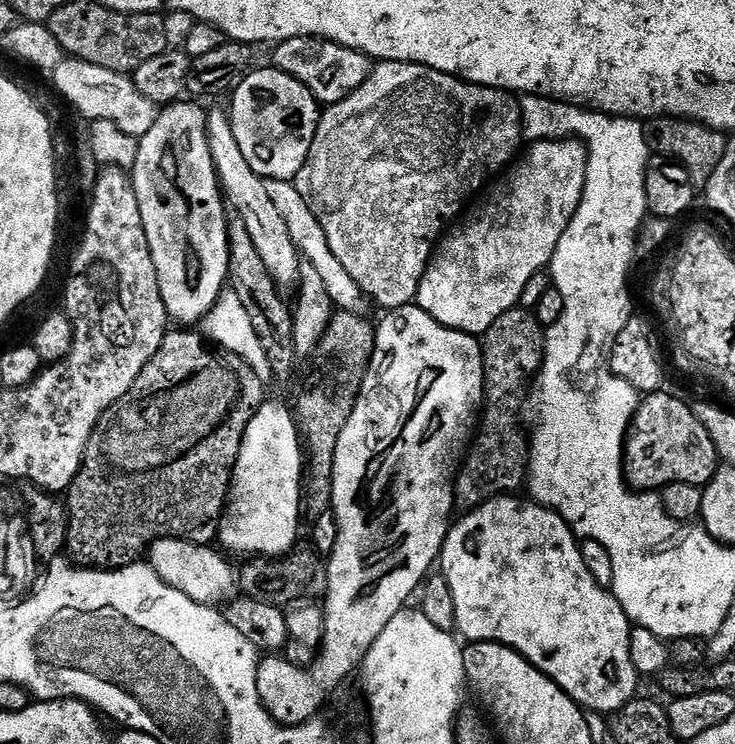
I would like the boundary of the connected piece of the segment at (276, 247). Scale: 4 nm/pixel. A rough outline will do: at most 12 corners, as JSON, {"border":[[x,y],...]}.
{"border":[[209,111],[210,150],[225,201],[246,224],[277,285],[302,258],[234,138],[229,113]]}

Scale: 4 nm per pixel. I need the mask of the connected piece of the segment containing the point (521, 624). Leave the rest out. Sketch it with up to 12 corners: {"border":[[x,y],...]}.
{"border":[[553,508],[449,527],[455,631],[581,708],[637,695],[634,625]]}

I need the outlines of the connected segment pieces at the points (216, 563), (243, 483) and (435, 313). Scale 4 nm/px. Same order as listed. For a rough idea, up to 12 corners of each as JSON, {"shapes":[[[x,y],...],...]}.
{"shapes":[[[168,537],[148,562],[191,601],[216,606],[238,588],[213,547]],[[294,412],[250,418],[218,544],[297,547],[306,452]],[[537,140],[437,243],[415,303],[488,332],[551,265],[588,150]]]}

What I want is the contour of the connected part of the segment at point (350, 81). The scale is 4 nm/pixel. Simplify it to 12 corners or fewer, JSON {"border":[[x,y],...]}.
{"border":[[315,36],[281,40],[271,63],[321,106],[366,82],[366,53]]}

